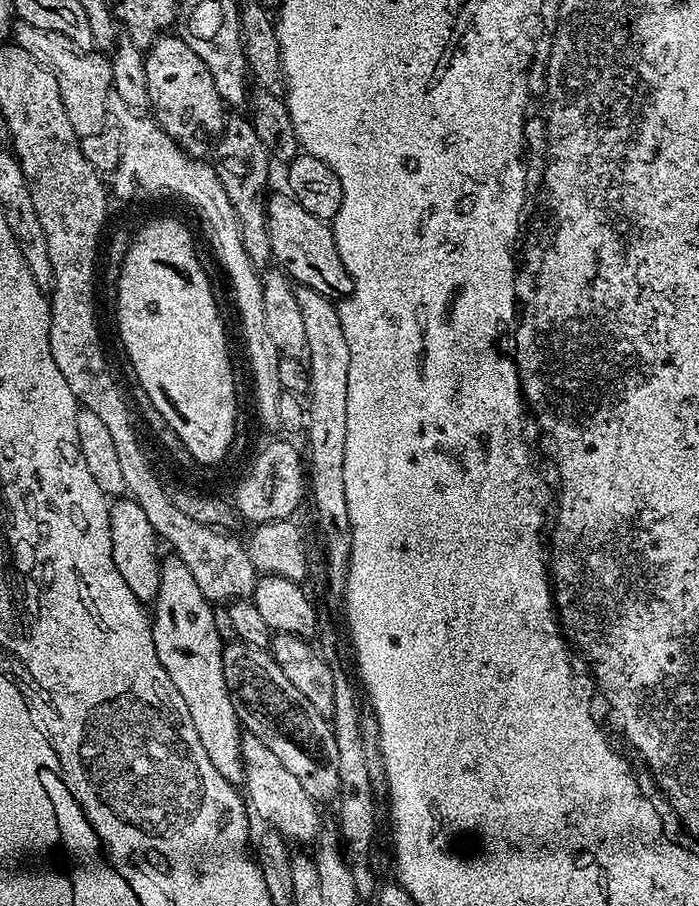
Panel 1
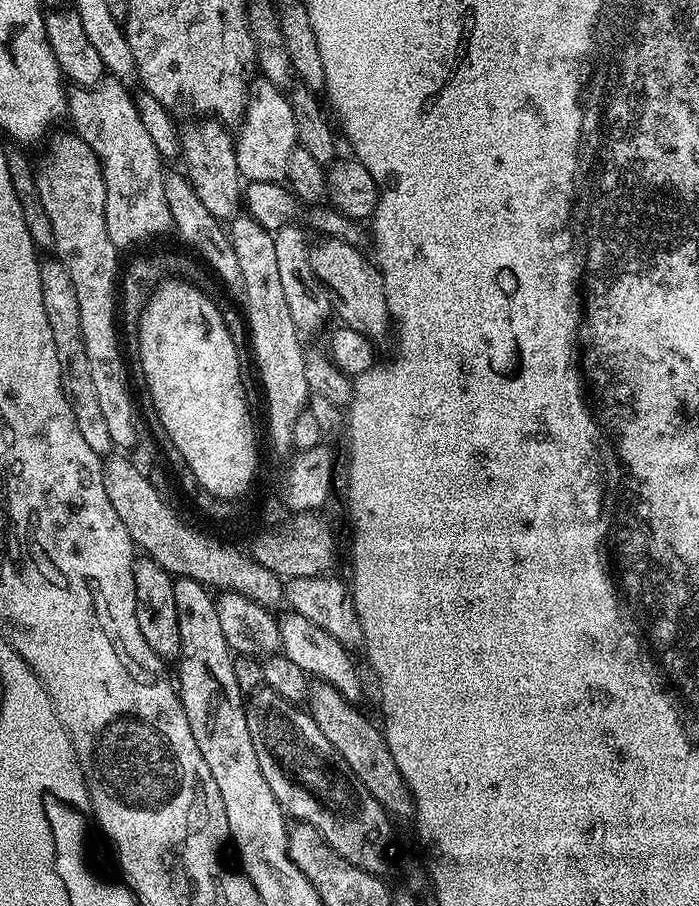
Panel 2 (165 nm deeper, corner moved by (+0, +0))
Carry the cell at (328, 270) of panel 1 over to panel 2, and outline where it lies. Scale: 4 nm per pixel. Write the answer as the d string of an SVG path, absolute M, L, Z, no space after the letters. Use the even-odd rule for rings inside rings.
M320 238L320 241L313 243L309 247L310 266L314 266L314 274L320 279L320 283L328 289L333 297L337 296L340 301L335 301L334 312L340 315L339 323L345 328L352 328L358 334L362 334L366 339L373 342L384 340L390 336L390 325L393 323L392 315L388 312L386 302L386 286L380 273L379 267L371 259L364 257L365 253L359 248L350 246L341 240L331 238Z

